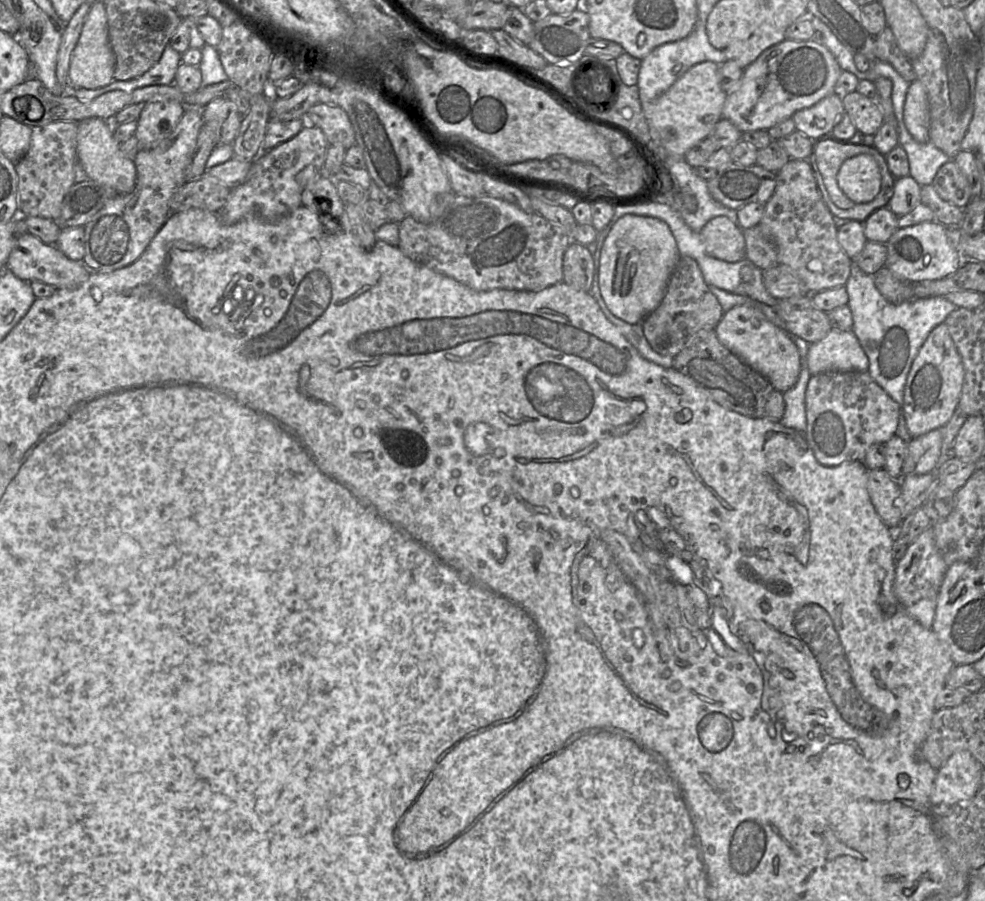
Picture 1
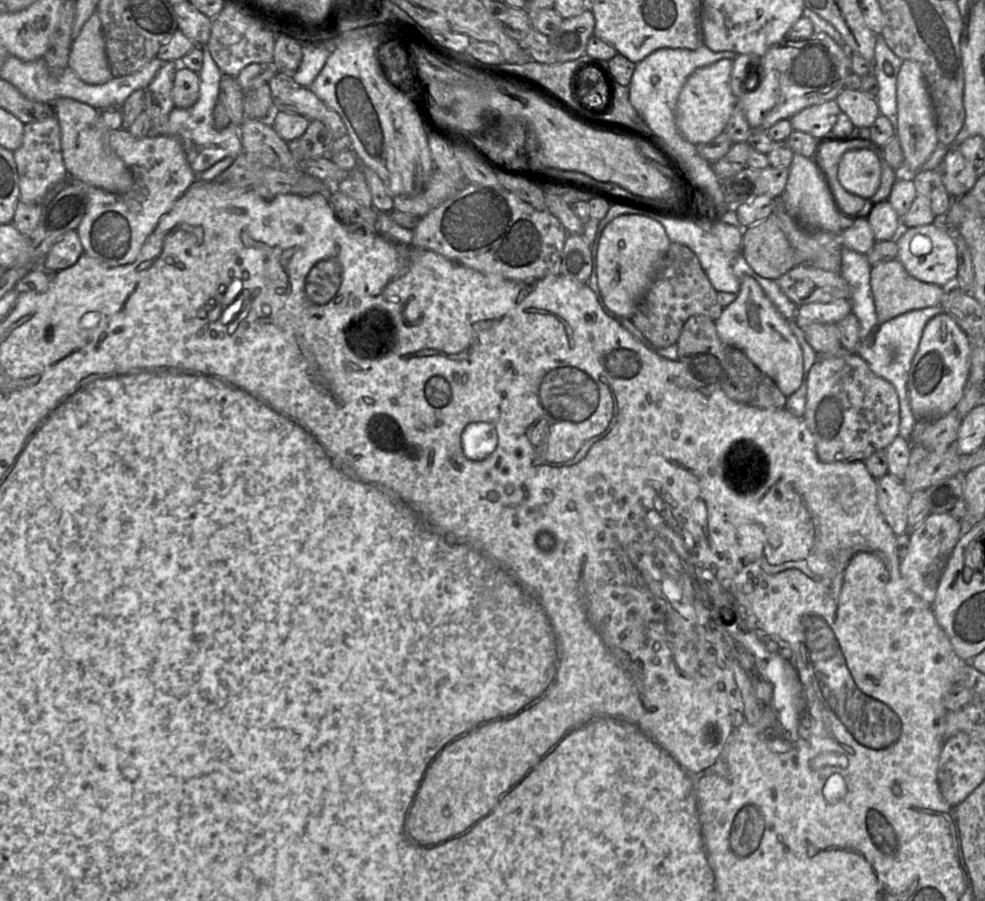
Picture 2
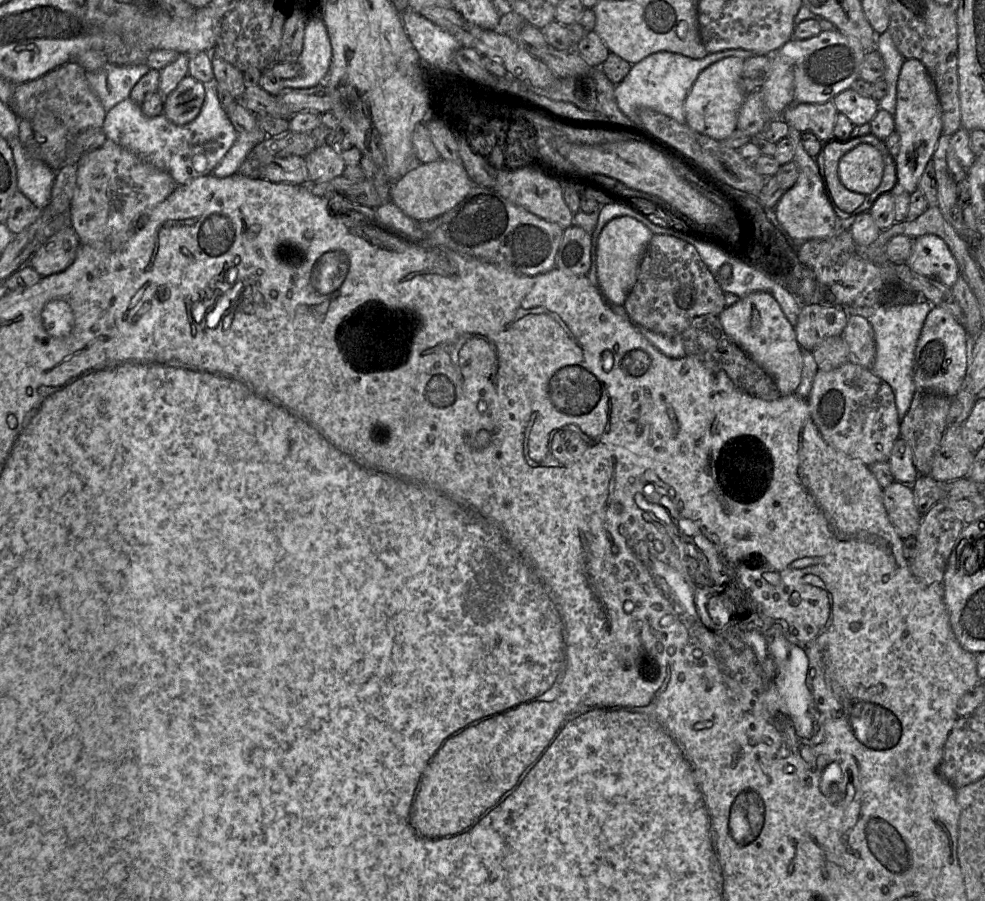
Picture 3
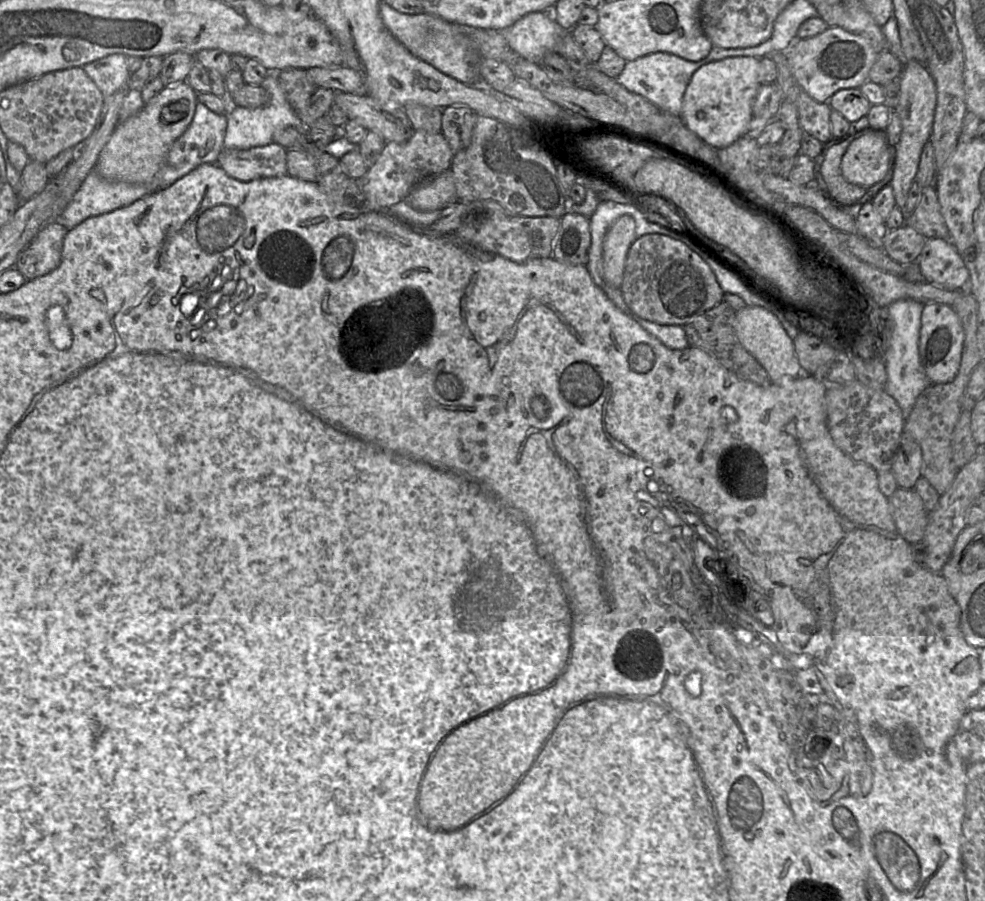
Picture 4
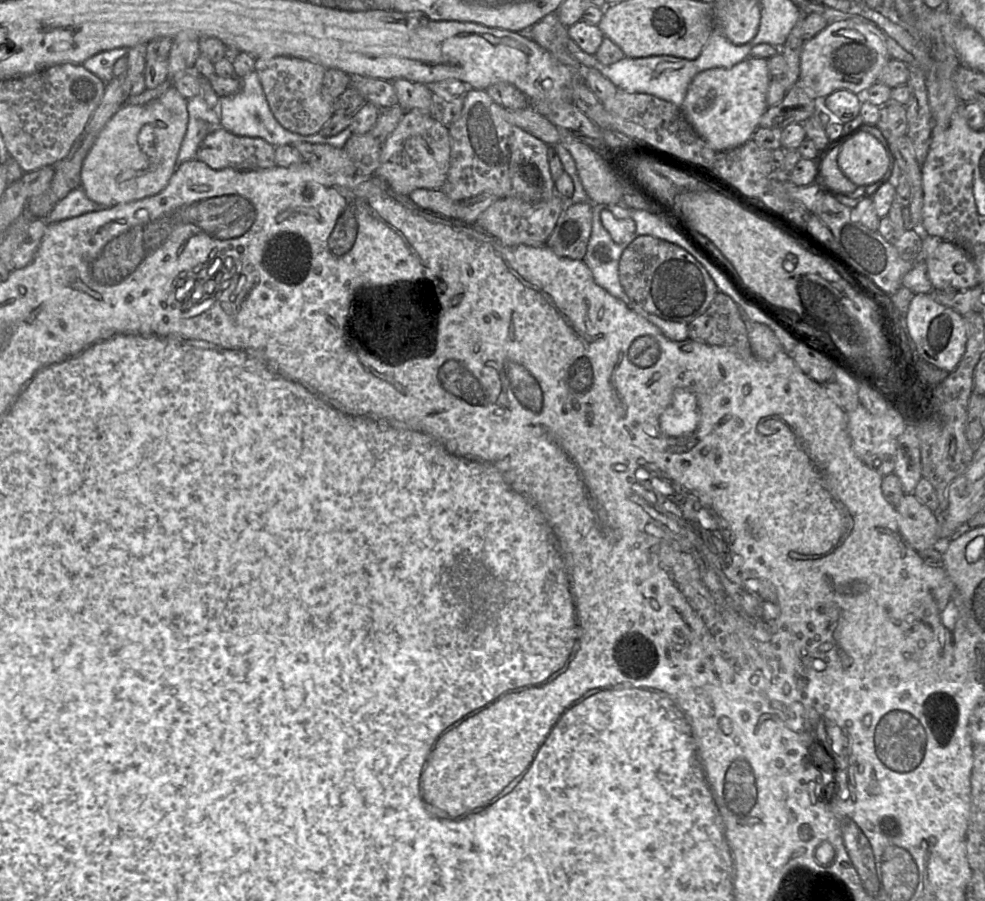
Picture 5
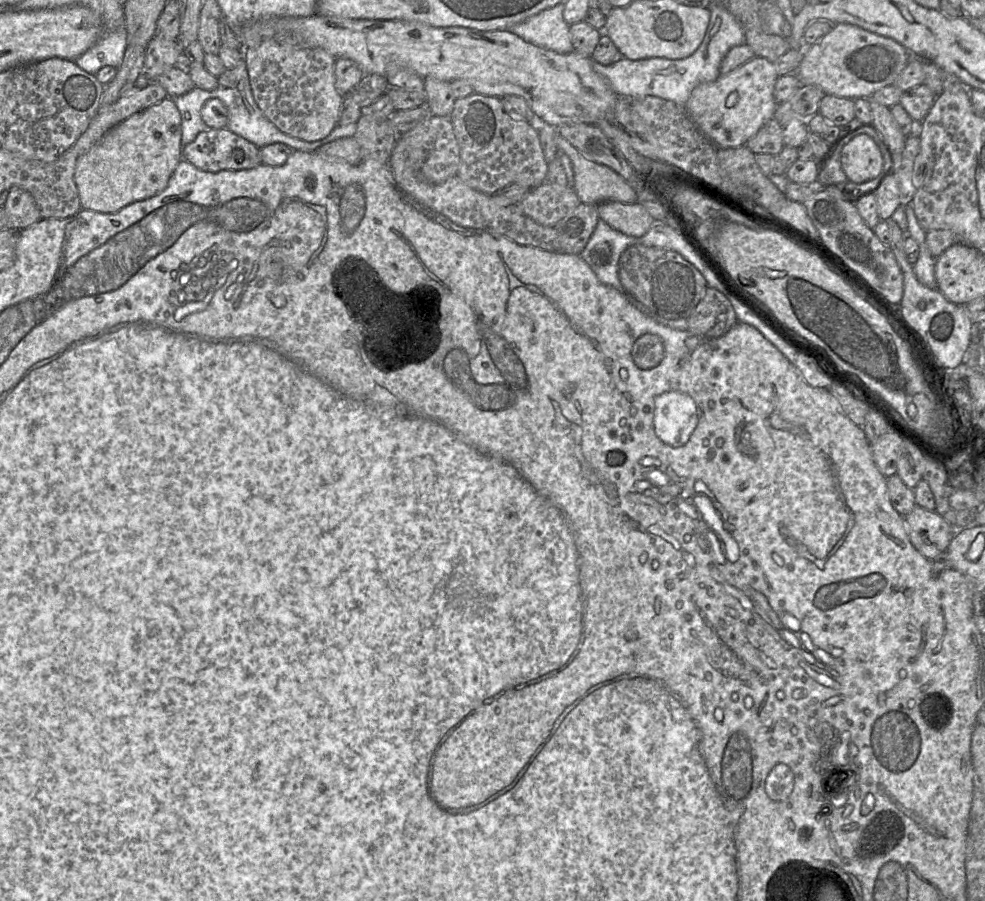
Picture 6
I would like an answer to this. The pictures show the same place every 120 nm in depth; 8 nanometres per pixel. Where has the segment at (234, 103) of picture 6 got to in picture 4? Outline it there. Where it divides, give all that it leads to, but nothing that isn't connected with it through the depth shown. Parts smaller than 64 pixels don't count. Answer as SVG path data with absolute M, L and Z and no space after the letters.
M269 71L268 76L261 84L261 87L268 93L268 101L265 105L257 108L237 106L227 114L224 148L249 149L269 145L273 143L275 132L286 127L294 127L305 135L307 127L301 122L288 103L286 95L279 84L277 74L275 75L272 72L279 71Z

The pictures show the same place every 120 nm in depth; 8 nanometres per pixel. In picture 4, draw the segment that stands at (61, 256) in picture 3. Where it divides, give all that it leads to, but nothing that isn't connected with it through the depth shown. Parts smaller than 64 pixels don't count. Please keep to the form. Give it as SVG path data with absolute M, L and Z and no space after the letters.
M56 222L46 224L20 253L14 267L26 280L55 270L61 262L63 240L67 232L66 227Z

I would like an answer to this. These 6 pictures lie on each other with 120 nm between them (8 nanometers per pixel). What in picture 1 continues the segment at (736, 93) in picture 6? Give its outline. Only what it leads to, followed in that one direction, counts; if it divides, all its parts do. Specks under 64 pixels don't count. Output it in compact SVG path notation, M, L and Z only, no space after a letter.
M711 61L695 64L655 100L642 104L649 126L660 134L662 146L668 155L684 156L694 145L709 137L722 119L727 93L719 84L719 66Z

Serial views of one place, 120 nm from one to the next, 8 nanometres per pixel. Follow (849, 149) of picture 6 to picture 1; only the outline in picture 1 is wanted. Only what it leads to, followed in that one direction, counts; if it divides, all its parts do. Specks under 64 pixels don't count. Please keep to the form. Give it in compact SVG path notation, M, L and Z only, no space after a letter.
M858 154L843 161L837 183L854 203L872 201L881 188L881 173L876 160L869 154Z

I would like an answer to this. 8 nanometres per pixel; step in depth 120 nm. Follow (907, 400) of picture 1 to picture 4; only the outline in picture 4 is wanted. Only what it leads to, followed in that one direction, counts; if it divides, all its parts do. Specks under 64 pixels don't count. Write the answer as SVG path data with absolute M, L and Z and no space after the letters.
M928 303L921 313L919 355L931 384L948 383L956 377L962 358L965 332L956 311L950 305Z

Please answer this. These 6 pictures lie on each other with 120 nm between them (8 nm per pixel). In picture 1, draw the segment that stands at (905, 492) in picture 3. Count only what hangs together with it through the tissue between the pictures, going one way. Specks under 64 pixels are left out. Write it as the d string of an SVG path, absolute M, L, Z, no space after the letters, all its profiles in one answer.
M868 469L867 490L881 521L896 531L903 521L900 481L891 478L885 469Z

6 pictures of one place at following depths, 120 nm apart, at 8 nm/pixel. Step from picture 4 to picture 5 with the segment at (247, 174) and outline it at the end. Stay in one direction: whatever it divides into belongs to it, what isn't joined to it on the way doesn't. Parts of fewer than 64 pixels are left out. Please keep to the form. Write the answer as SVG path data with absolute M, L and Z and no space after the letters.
M223 127L203 139L195 159L215 170L252 171L276 166L273 145L261 138L232 134Z

